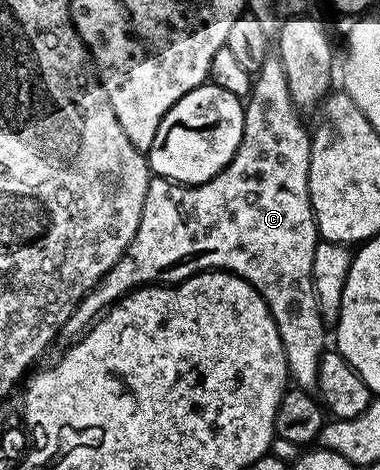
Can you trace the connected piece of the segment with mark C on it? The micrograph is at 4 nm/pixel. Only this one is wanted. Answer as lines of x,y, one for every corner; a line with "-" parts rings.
269,53
262,68
253,77
252,88
244,102
244,131
238,144
238,152
218,176
197,186
183,186
169,178
153,177
146,188
146,204
142,208
142,220
134,240
126,252
98,280
98,284
84,295
84,299
70,312
70,320
62,324
58,338
64,344
71,344
88,333
93,322
101,317
120,299
142,286
156,283
175,284
209,270
223,270
237,274
259,292
264,303
270,308
270,316
278,328
282,348
288,365
288,377
299,389
315,391
318,380
318,364
324,355
324,329
326,323
320,315
318,300
312,283
314,248
318,241
316,218
308,195
308,169
312,140
309,131
300,123
301,115
290,100
290,88
286,88
286,72
280,63
279,53

